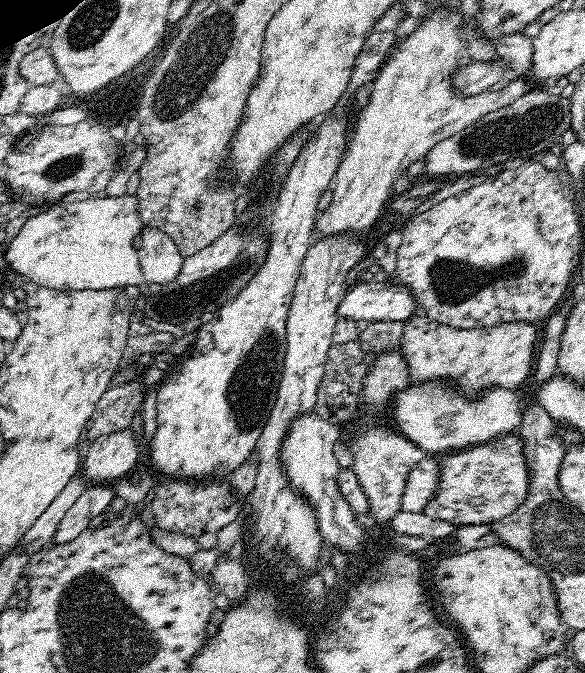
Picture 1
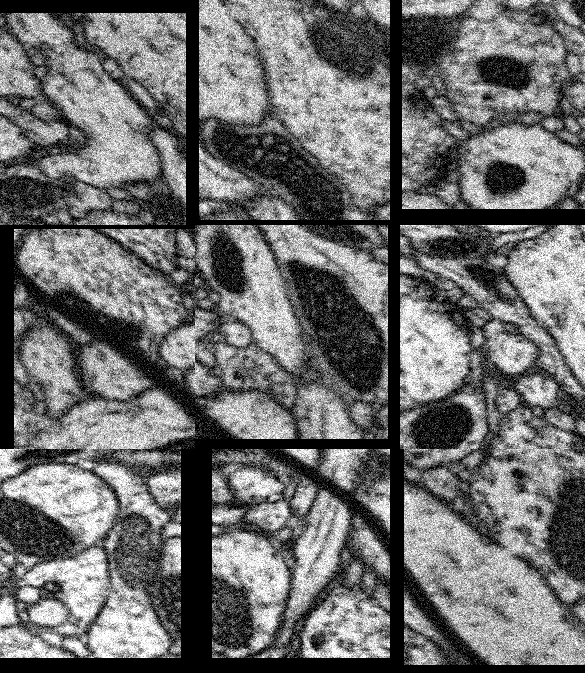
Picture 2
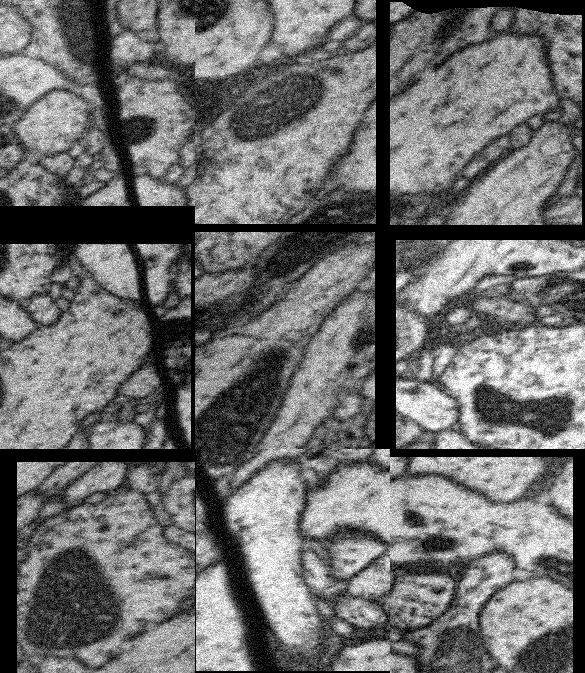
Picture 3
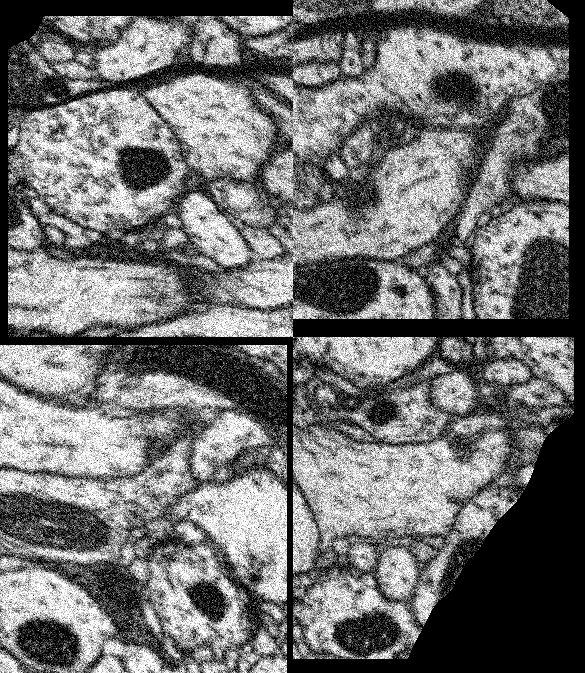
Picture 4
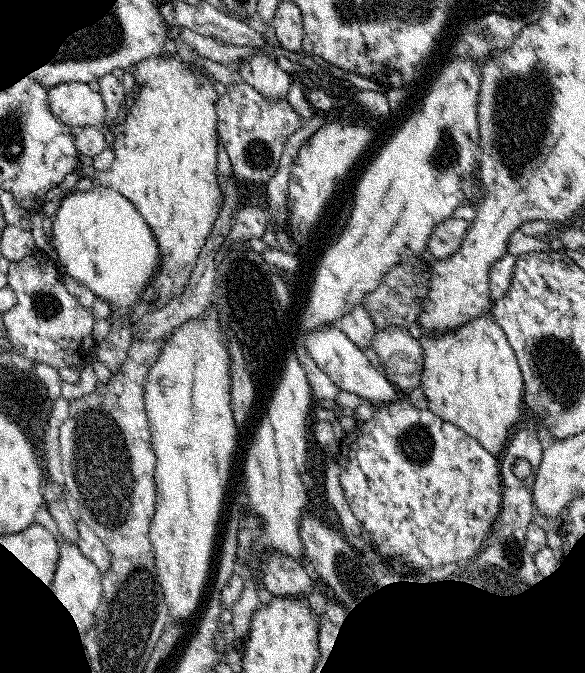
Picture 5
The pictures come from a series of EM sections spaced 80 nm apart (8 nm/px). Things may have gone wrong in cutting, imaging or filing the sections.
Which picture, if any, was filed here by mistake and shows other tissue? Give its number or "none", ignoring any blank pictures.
none

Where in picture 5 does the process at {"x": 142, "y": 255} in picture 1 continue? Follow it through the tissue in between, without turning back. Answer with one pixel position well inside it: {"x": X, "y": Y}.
{"x": 191, "y": 305}

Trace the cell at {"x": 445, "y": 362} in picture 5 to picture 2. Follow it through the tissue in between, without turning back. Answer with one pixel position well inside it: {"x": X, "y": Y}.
{"x": 119, "y": 369}

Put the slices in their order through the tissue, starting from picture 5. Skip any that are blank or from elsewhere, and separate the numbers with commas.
5, 4, 1, 3, 2

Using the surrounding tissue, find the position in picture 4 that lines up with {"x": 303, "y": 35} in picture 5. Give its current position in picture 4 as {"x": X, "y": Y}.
{"x": 511, "y": 355}

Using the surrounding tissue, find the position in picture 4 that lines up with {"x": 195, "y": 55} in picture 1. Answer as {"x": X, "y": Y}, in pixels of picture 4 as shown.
{"x": 36, "y": 525}

